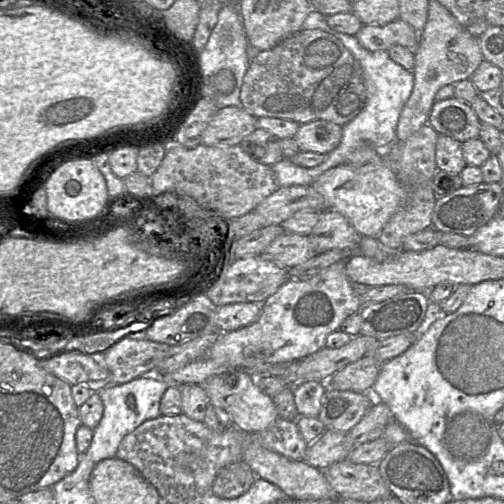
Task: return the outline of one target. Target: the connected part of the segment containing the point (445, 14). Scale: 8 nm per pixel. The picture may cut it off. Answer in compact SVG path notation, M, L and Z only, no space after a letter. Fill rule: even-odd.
M429 1L428 18L415 49L414 87L402 108L395 141L405 141L428 123L435 96L443 86L470 79L484 61L479 39L466 31L440 3Z

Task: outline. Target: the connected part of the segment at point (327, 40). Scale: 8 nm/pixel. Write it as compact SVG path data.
M301 29L272 49L259 51L250 61L243 78L240 100L241 106L256 118L284 118L299 124L327 120L343 126L353 120L366 105L364 70L358 59L335 36L320 29Z

